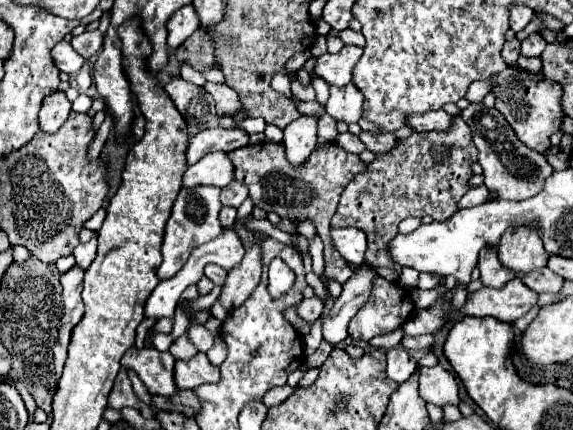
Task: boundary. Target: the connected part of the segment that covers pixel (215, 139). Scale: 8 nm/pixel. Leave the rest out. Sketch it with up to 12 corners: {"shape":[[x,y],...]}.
{"shape":[[226,128],[202,130],[190,138],[188,166],[208,152],[232,152],[248,134]]}

